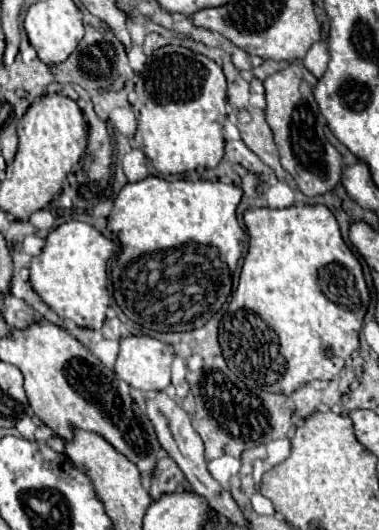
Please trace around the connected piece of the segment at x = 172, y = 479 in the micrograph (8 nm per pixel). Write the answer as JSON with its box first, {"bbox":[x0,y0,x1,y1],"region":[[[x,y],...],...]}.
{"bbox":[151,454,185,500],"region":[[[165,454],[159,458],[157,470],[155,470],[153,480],[151,480],[151,498],[157,500],[161,494],[175,492],[177,488],[181,488],[183,482],[185,482],[185,474],[173,462],[173,458],[169,458],[169,454]]]}

